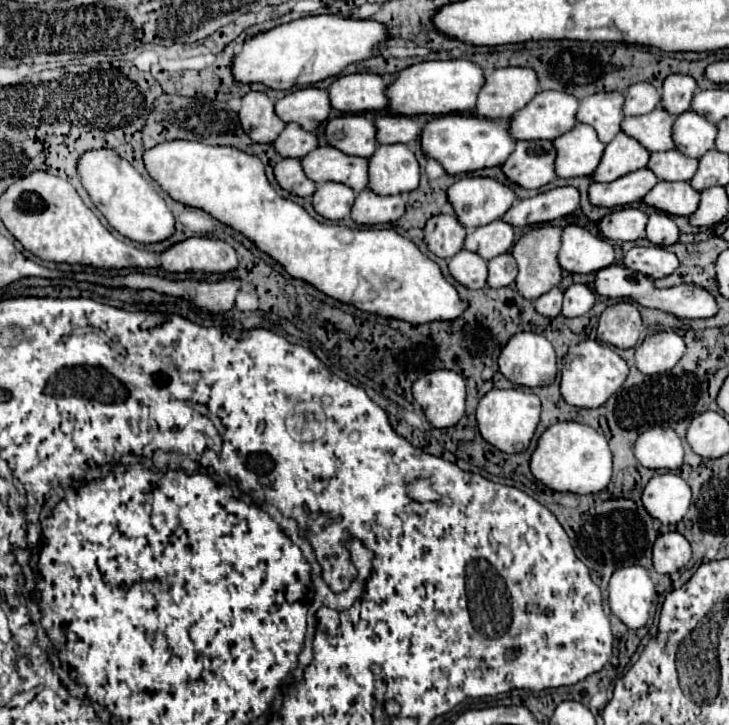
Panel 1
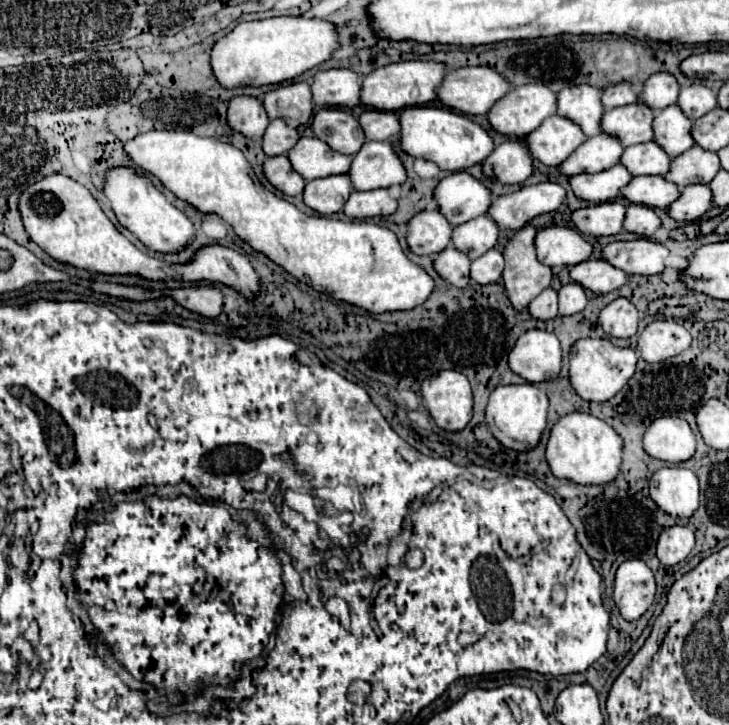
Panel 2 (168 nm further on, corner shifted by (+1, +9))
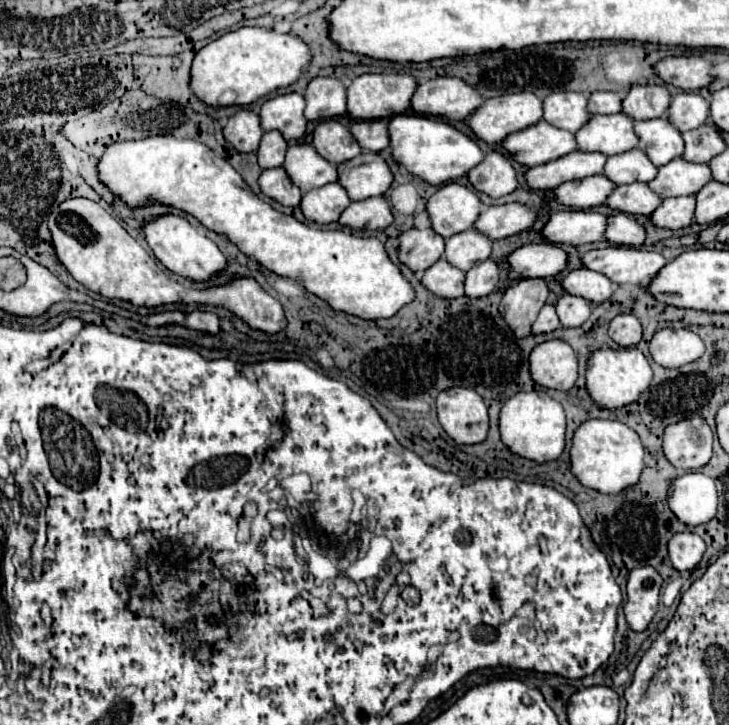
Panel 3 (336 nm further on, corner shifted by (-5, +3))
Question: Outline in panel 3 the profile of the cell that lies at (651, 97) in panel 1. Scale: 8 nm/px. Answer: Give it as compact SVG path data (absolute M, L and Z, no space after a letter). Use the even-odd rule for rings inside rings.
M598 91L590 95L590 111L596 113L620 113L622 111L622 97L612 91Z

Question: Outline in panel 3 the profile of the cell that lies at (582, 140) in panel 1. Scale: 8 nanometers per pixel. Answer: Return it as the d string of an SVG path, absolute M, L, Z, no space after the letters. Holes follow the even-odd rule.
M542 121L538 127L530 127L530 131L518 131L518 135L510 135L504 147L516 157L518 163L536 167L576 151L578 143L574 133Z

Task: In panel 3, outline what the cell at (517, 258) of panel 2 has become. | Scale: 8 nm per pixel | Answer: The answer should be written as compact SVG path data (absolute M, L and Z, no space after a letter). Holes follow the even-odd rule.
M522 277L508 287L500 303L500 315L512 327L516 337L530 335L530 327L546 303L548 293L550 289L540 277Z

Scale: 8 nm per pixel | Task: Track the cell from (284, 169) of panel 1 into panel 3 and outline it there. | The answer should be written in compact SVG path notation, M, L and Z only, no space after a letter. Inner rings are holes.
M282 167L264 169L258 183L264 195L280 201L286 207L298 207L302 201L302 191L292 183L292 179Z

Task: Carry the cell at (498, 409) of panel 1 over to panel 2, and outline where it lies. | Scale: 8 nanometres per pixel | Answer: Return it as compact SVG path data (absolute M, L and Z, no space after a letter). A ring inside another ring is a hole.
M532 383L500 385L492 391L486 407L486 423L492 435L508 449L530 451L540 443L548 419L548 397Z

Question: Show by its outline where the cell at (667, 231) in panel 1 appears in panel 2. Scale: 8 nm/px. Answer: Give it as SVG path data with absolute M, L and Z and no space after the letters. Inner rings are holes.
M626 205L628 213L624 215L624 229L642 237L652 237L654 231L660 227L660 219L656 213L646 205Z

